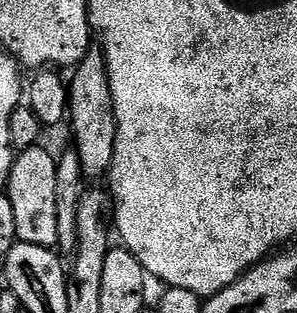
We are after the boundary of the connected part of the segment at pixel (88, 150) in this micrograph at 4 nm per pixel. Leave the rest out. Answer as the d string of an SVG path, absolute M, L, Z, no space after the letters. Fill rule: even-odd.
M92 47L84 55L82 64L73 70L74 78L69 78L70 107L68 125L74 128L73 148L77 150L82 172L87 178L105 178L110 172L114 158L118 124L114 100L110 90L110 80L106 74L106 55L101 48Z

